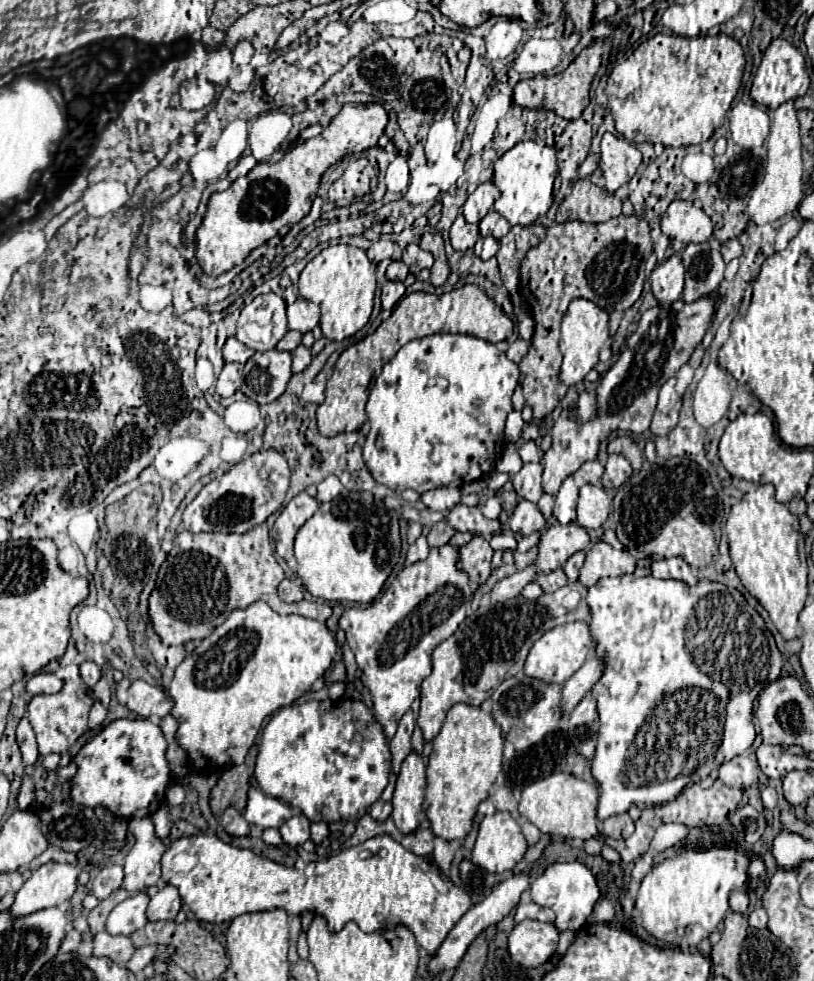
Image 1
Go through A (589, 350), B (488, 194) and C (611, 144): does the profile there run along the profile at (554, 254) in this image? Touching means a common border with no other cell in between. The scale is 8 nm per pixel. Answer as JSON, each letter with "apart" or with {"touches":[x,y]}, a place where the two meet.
{"A":{"touches":[559,331]},"B":"apart","C":"apart"}

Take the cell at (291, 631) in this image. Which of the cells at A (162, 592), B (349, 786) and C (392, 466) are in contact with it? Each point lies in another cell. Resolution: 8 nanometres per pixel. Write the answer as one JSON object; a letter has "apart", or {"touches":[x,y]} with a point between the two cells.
{"A":{"touches":[249,605]},"B":{"touches":[272,714]},"C":"apart"}

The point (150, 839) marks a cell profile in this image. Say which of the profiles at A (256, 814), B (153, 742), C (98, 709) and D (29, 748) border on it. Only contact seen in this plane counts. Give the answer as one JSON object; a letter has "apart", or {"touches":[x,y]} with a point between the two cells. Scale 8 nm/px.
{"A":"apart","B":{"touches":[139,817]},"C":"apart","D":"apart"}

